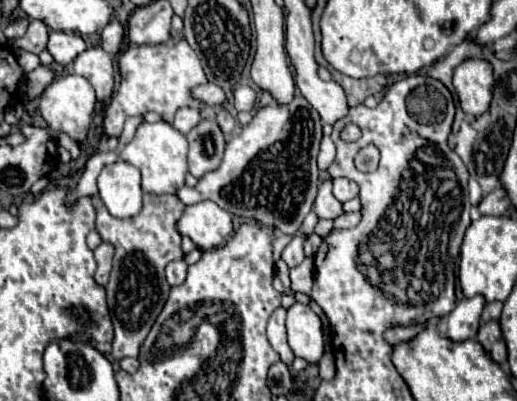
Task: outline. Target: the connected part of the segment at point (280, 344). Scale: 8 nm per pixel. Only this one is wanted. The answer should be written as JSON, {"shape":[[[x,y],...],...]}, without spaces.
{"shape":[[[279,306],[273,316],[269,318],[269,324],[267,324],[267,338],[271,342],[271,346],[279,352],[281,360],[285,364],[291,364],[293,362],[293,352],[287,344],[287,328],[285,328],[285,318],[287,318],[287,310],[283,306]]]}

